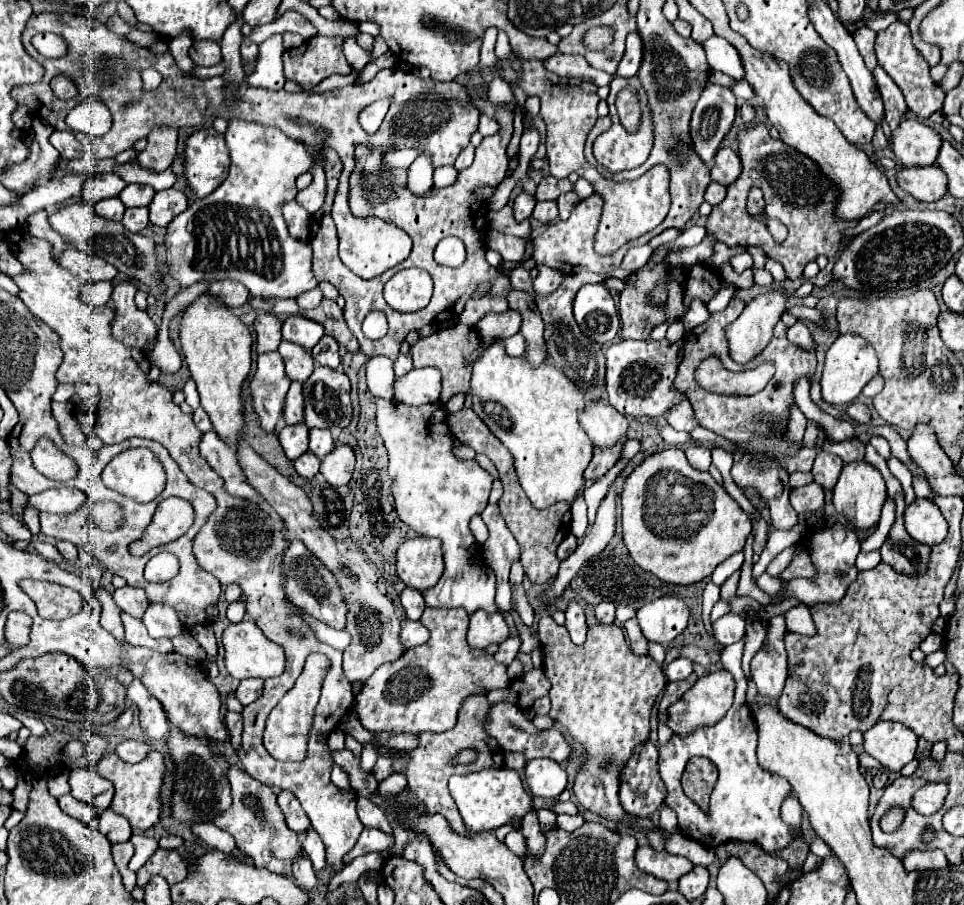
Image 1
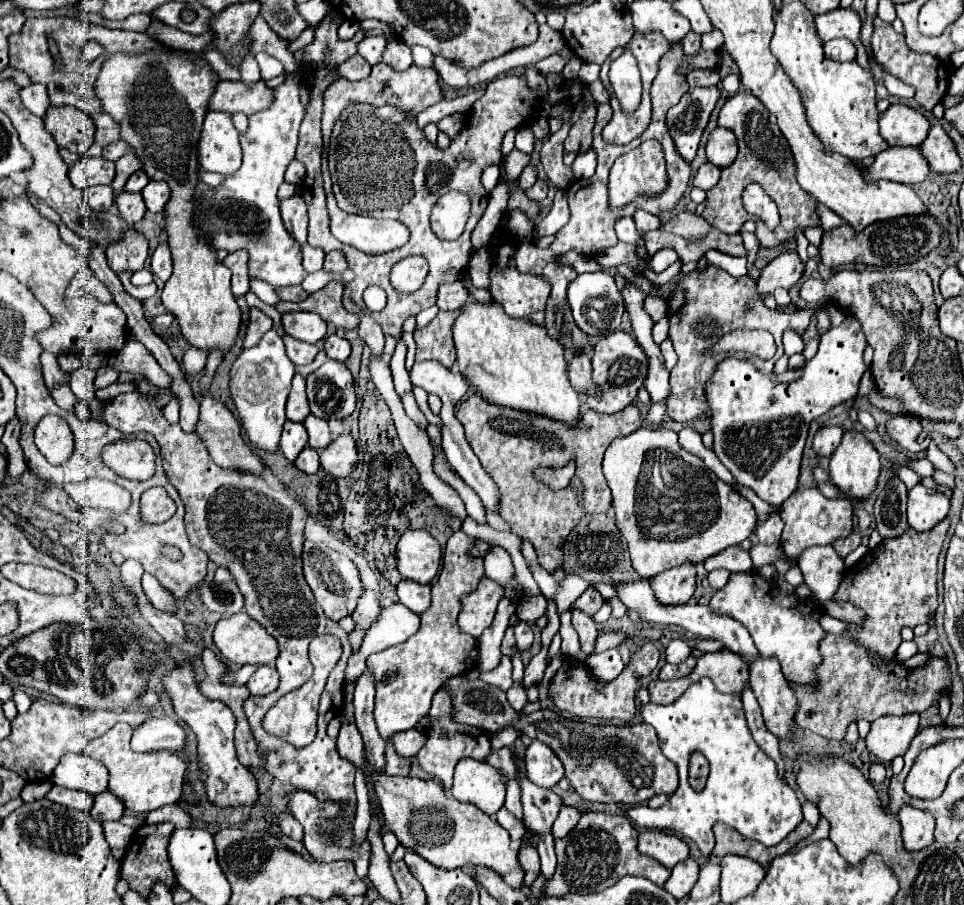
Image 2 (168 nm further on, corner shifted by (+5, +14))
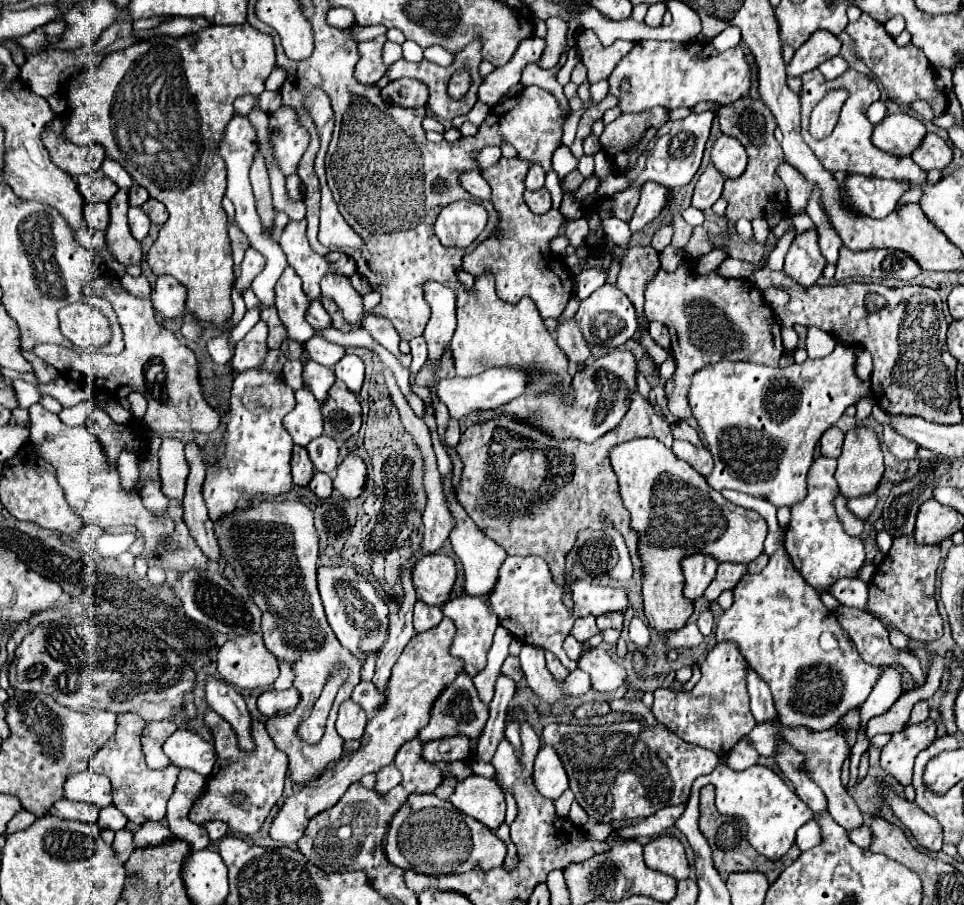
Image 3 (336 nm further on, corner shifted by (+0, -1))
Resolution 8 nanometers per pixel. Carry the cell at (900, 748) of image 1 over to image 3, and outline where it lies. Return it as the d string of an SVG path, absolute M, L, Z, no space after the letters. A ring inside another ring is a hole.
M932 719L922 723L908 723L900 733L894 733L888 745L882 747L880 767L892 775L898 783L910 785L912 765L918 751L926 749L936 737L936 725Z

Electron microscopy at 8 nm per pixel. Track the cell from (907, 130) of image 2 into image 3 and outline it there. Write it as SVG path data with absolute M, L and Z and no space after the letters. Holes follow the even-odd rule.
M906 113L888 115L880 125L874 127L872 143L892 155L912 155L926 135L926 127Z

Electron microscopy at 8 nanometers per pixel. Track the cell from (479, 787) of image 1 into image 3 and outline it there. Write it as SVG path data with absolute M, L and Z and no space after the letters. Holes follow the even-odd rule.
M470 775L468 779L456 785L450 803L458 807L462 813L478 819L492 831L496 831L504 821L506 799L504 791L494 779Z

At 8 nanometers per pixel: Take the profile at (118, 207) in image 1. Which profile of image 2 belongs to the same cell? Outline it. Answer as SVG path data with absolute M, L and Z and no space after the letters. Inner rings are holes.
M91 186L87 190L83 190L83 196L87 200L87 204L97 210L97 212L105 212L113 206L113 188L111 186Z

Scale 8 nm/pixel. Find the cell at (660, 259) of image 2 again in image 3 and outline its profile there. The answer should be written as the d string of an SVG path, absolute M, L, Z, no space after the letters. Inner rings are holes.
M668 245L668 247L660 253L660 265L662 265L662 269L668 271L668 273L674 273L674 271L678 269L678 265L682 263L682 259L684 259L684 251L680 251L680 249L672 247L672 245Z

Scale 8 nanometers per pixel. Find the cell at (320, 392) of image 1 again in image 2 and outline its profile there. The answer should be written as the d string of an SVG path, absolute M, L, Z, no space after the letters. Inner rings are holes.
M327 360L319 370L307 376L307 398L311 414L323 420L353 414L355 388L349 368L337 360Z

